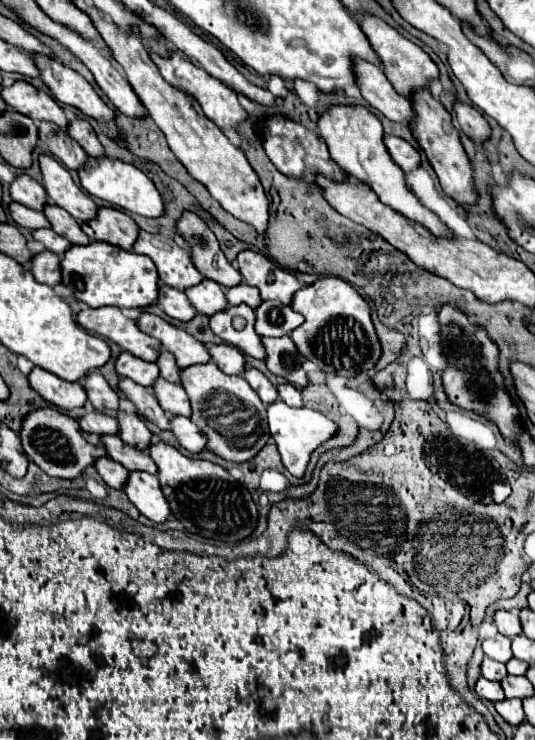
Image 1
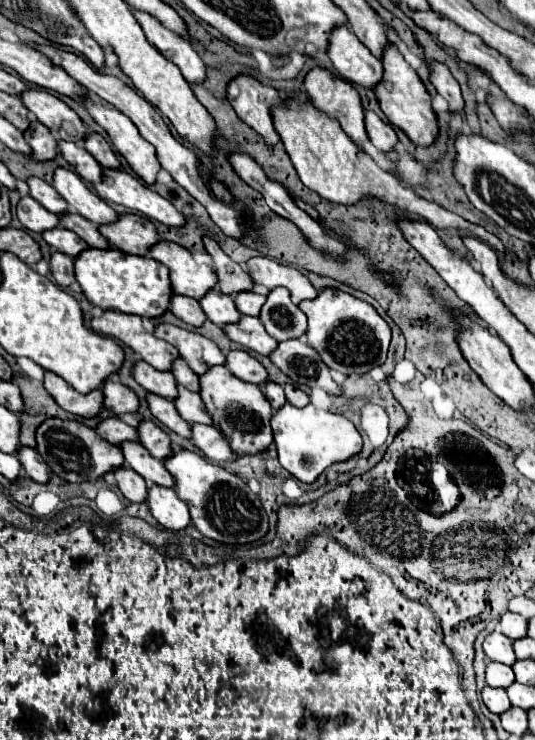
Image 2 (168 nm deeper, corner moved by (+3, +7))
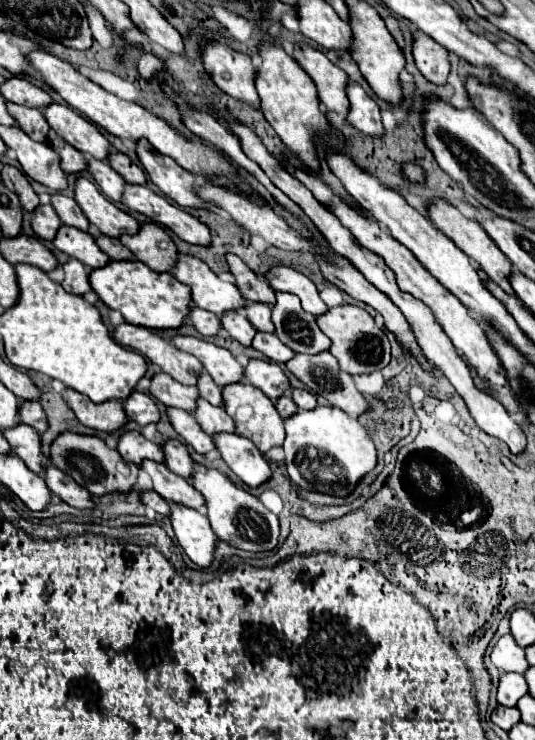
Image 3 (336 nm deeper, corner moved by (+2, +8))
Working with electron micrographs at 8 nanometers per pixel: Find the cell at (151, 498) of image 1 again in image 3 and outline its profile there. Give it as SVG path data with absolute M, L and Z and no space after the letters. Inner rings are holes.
M170 504L170 522L178 544L184 548L188 558L206 568L212 562L216 534L210 528L208 518L200 510L184 508L182 504Z

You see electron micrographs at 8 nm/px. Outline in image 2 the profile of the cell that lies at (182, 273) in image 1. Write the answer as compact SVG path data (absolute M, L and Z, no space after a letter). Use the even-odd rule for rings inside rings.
M161 241L151 247L149 257L169 267L175 295L187 295L201 301L217 285L215 269L195 263L193 255L187 253L187 249L183 249L181 245Z

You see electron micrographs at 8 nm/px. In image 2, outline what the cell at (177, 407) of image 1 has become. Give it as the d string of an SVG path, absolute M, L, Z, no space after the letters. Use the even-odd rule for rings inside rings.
M179 385L179 397L173 401L179 415L189 421L189 423L203 423L203 425L211 425L211 415L205 409L205 403L201 399L199 393L191 393L189 389L185 389L183 385Z

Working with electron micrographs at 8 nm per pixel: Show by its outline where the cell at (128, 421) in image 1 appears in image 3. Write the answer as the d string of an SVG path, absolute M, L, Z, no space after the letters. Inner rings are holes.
M168 438L162 448L164 448L166 466L168 466L174 474L178 474L178 476L182 476L182 478L190 478L190 476L192 476L194 462L192 462L192 458L190 458L188 448L186 448L180 440L176 440L176 438Z

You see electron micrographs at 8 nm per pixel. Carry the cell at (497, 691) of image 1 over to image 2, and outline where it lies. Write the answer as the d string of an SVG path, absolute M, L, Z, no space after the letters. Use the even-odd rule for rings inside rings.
M485 687L483 693L481 693L481 699L483 699L483 703L487 705L487 709L489 709L491 713L495 713L495 715L501 715L501 713L505 713L505 711L511 707L505 689Z

